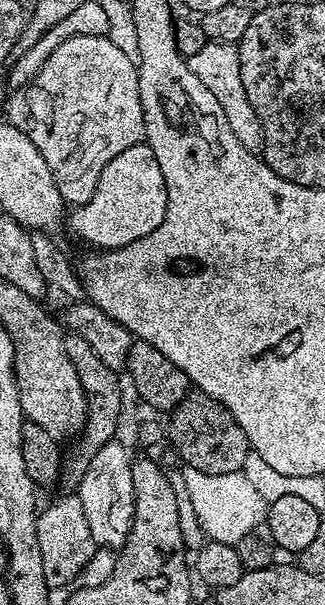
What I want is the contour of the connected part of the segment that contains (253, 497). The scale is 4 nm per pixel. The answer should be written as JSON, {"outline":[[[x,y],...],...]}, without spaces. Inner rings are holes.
{"outline":[[[186,468],[184,472],[184,496],[185,493],[189,496],[189,505],[193,508],[193,513],[197,516],[197,521],[208,540],[237,545],[239,539],[247,535],[247,531],[251,531],[266,520],[267,502],[263,495],[259,495],[259,491],[255,491],[251,479],[247,479],[244,472],[207,475],[203,471],[191,468]]]}

